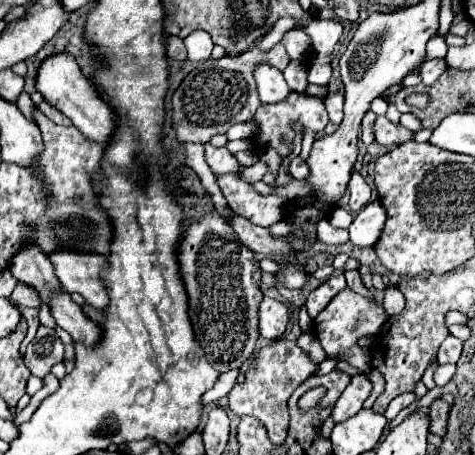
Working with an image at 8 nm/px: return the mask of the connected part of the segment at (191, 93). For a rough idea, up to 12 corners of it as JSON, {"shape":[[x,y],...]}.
{"shape":[[281,44],[207,58],[171,98],[177,140],[205,144],[261,104],[253,66]]}

